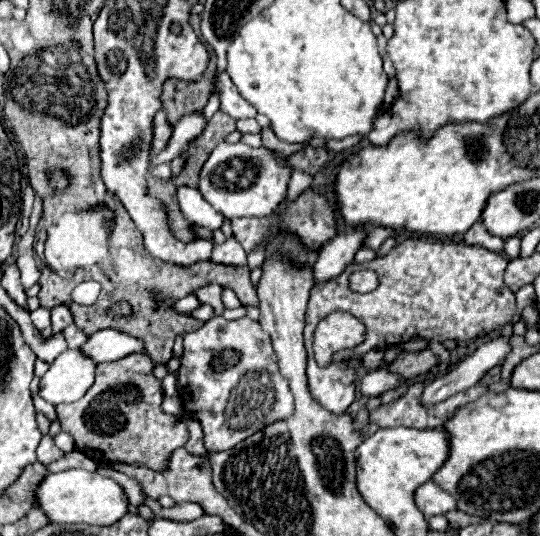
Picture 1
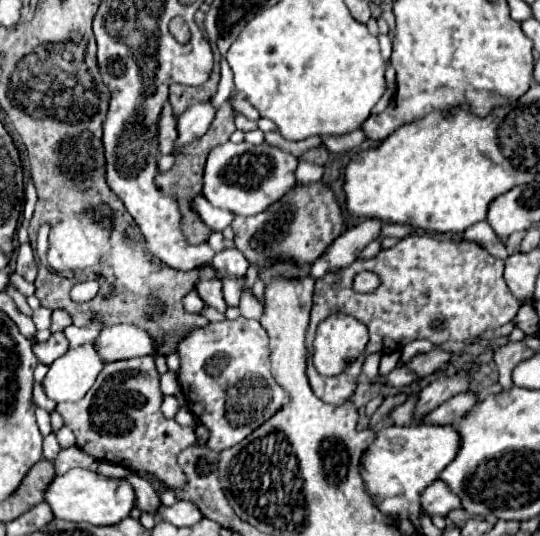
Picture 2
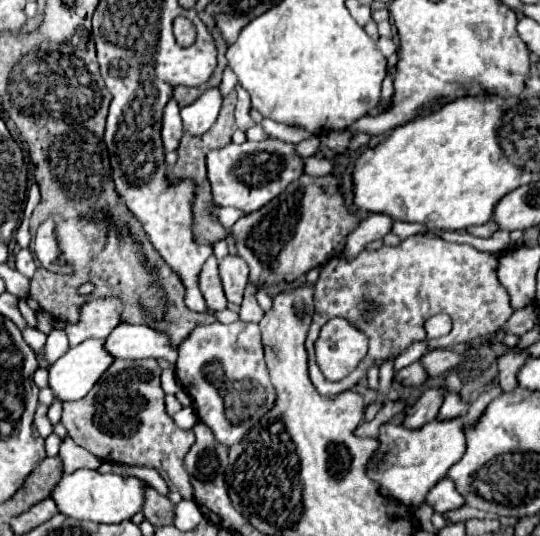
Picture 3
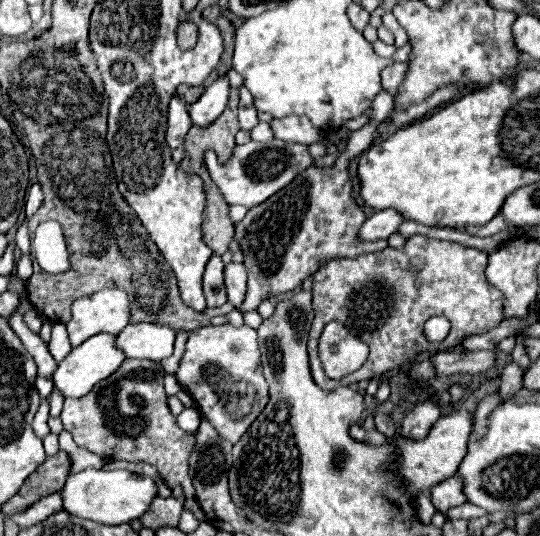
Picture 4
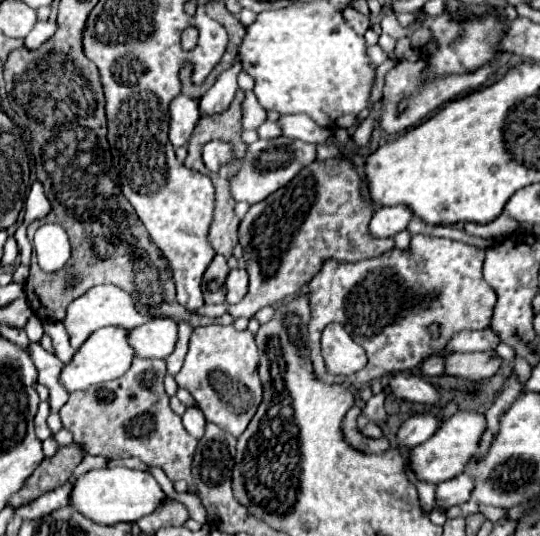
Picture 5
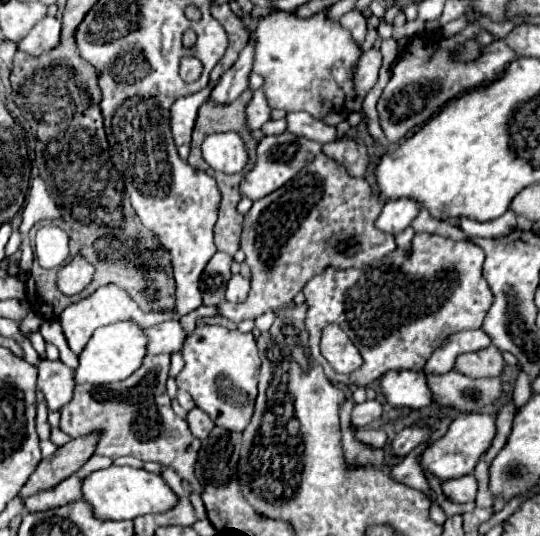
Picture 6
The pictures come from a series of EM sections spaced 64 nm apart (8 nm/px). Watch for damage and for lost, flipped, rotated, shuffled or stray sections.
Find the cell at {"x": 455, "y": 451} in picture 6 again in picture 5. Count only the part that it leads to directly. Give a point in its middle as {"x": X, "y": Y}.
{"x": 443, "y": 458}

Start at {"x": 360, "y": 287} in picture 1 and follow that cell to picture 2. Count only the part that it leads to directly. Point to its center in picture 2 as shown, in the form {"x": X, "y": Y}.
{"x": 367, "y": 282}

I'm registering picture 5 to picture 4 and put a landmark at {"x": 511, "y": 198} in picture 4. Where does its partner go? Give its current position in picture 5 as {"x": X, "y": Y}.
{"x": 511, "y": 198}

